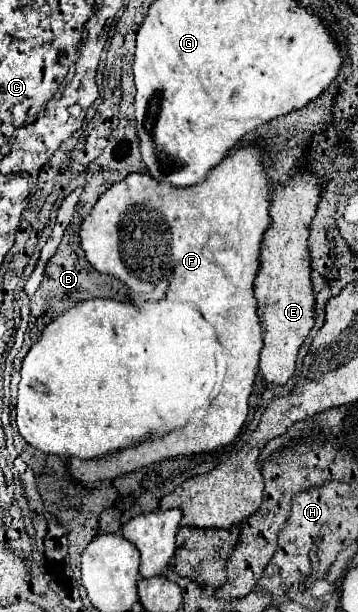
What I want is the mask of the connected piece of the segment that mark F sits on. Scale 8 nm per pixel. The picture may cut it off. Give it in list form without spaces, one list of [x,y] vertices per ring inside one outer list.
[[[236,149],[208,173],[208,179],[204,179],[204,183],[184,189],[176,189],[168,183],[158,183],[148,173],[132,173],[124,181],[114,183],[98,199],[92,213],[84,219],[80,227],[80,239],[90,265],[100,273],[114,275],[130,289],[130,293],[136,293],[142,299],[172,299],[196,305],[204,319],[218,333],[218,341],[224,351],[224,367],[220,375],[220,387],[216,387],[212,405],[204,415],[192,419],[184,429],[154,441],[146,441],[140,447],[106,455],[102,459],[70,459],[70,475],[82,485],[90,485],[104,479],[116,479],[138,467],[148,467],[170,457],[216,451],[220,447],[230,445],[238,437],[242,425],[246,423],[248,397],[252,393],[252,383],[258,373],[258,361],[262,351],[262,327],[258,319],[256,297],[252,295],[252,283],[258,273],[260,243],[270,225],[270,185],[264,155],[264,149]]]

